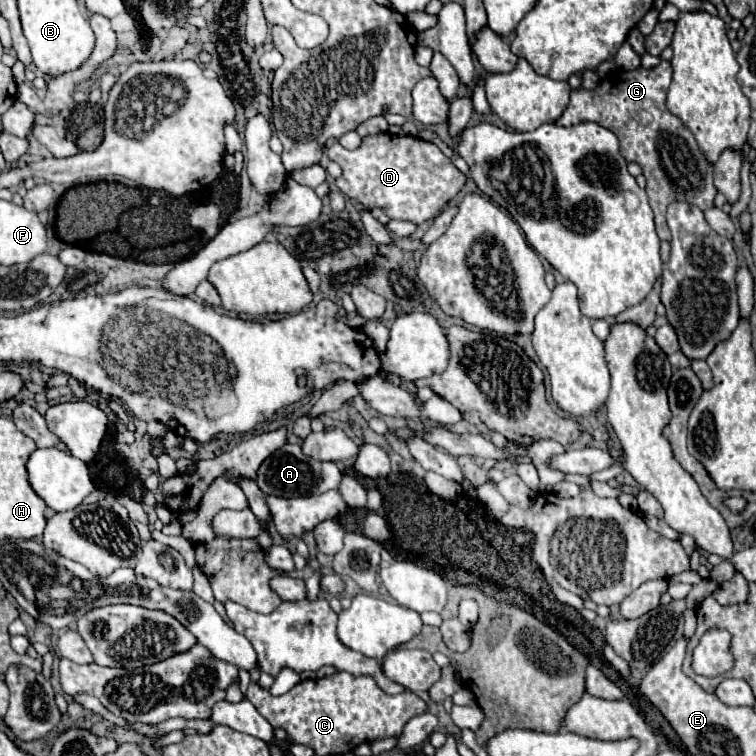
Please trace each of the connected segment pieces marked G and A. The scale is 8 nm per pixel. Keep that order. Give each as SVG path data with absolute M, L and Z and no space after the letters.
M660 61L660 65L654 69L638 67L634 71L616 71L604 77L596 89L574 89L564 115L558 119L558 125L596 121L618 135L624 159L638 163L644 171L648 183L646 193L656 217L656 231L662 241L670 241L670 229L666 223L666 209L670 203L688 201L706 211L714 205L716 195L712 181L714 165L706 163L706 155L698 151L694 135L690 135L682 119L672 115L666 107L670 77L670 61Z
M286 443L278 451L274 451L258 469L256 483L266 495L278 495L278 497L306 497L306 495L320 495L330 489L338 489L338 483L342 481L342 473L336 467L336 463L324 463L310 459L302 453L300 445Z

